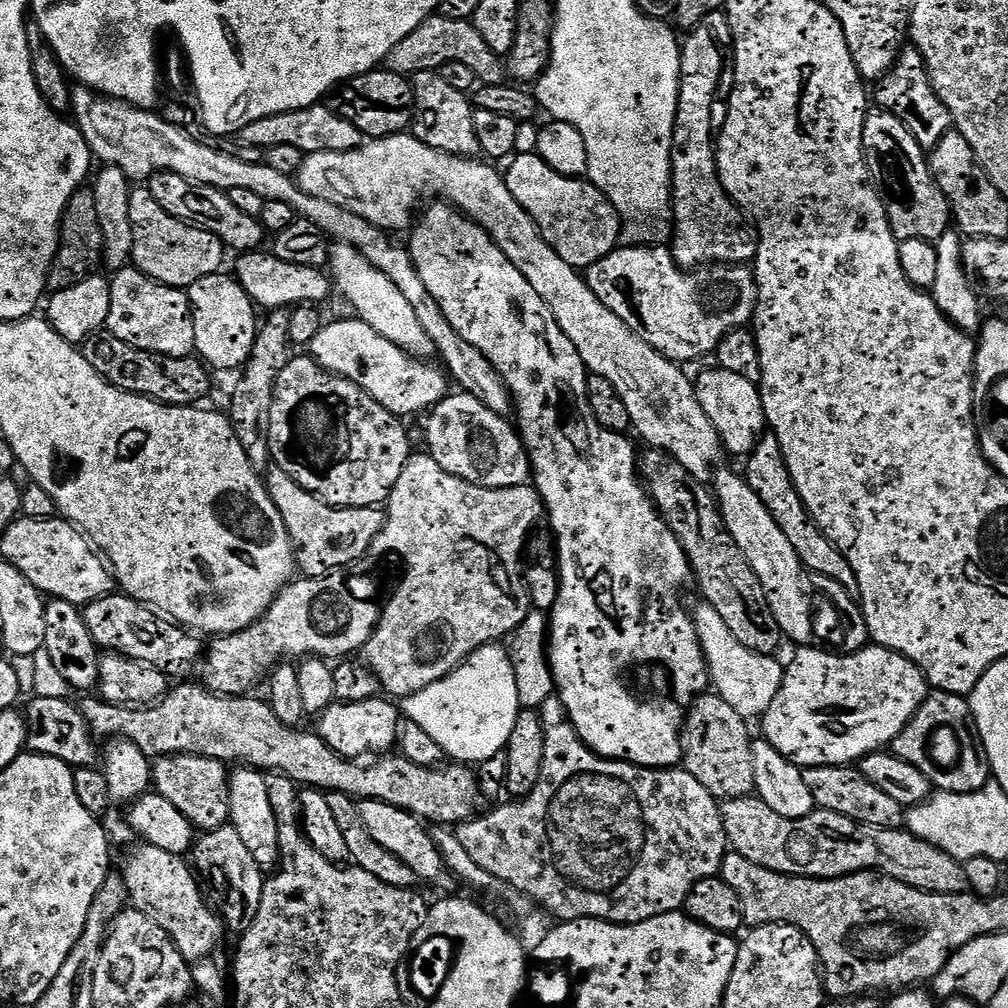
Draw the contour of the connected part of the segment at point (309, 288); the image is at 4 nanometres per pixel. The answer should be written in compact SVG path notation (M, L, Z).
M257 250L237 255L236 272L234 271L235 279L240 281L252 303L261 309L288 310L297 304L319 305L320 300L326 299L331 292L334 292L333 281L321 269L294 266L290 262L282 262L282 258L278 258L271 251L264 251Z

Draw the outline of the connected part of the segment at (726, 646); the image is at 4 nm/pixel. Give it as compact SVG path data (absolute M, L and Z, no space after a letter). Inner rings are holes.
M703 602L697 604L697 608L694 608L696 633L708 663L708 675L715 695L730 702L730 706L734 706L734 710L738 710L738 714L745 718L763 717L770 702L774 702L774 694L778 694L782 686L785 665L779 664L775 655L759 656L757 652L742 646L738 638L730 634L730 626L722 622L722 617L718 610L714 610L714 606Z

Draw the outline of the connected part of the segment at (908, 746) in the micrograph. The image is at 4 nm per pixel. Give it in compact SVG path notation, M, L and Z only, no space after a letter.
M929 691L914 718L910 718L890 748L898 758L902 758L902 762L918 766L933 789L942 792L983 792L993 779L990 758L980 737L971 703L958 694Z

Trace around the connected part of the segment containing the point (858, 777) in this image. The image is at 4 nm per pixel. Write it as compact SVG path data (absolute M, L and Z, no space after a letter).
M814 766L803 769L806 786L810 786L810 794L814 798L816 808L834 814L846 814L846 818L854 818L858 822L866 822L883 828L904 828L906 810L894 798L890 798L874 786L861 774L859 767Z

